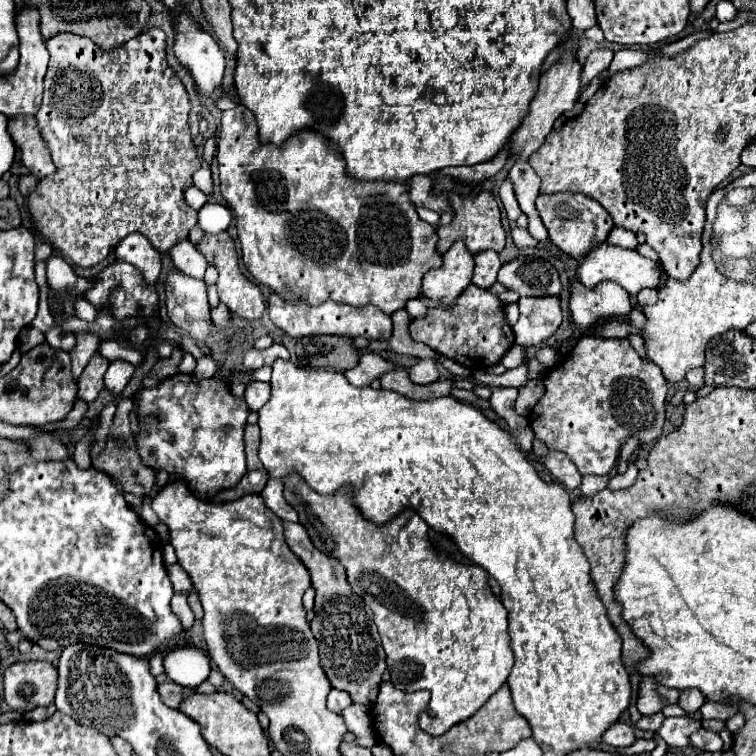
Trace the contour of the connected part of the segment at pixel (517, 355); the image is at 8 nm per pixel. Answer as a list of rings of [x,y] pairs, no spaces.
[[[514,344],[501,359],[501,363],[506,367],[506,369],[513,369],[518,367],[525,359],[526,348],[521,345]]]

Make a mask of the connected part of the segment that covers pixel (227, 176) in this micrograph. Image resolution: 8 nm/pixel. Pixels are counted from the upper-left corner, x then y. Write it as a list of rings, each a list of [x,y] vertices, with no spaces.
[[[236,105],[234,109],[224,111],[224,115],[222,115],[220,133],[218,133],[218,151],[216,151],[222,197],[226,199],[228,207],[234,211],[238,239],[240,239],[240,247],[242,247],[242,261],[244,261],[246,269],[252,273],[252,277],[258,283],[268,285],[272,291],[280,293],[280,297],[284,297],[286,301],[296,301],[296,303],[306,303],[306,305],[320,305],[320,303],[332,299],[332,301],[344,301],[354,307],[374,305],[374,307],[382,309],[384,313],[392,315],[394,311],[404,309],[410,299],[416,299],[420,295],[424,273],[440,267],[442,257],[436,253],[436,241],[438,241],[436,229],[432,225],[420,221],[414,205],[406,197],[408,185],[406,183],[388,183],[388,181],[360,181],[360,179],[348,175],[346,161],[344,161],[342,153],[338,151],[338,147],[312,129],[304,129],[304,131],[292,135],[282,147],[276,147],[272,143],[260,143],[256,133],[258,133],[258,127],[256,127],[254,115],[244,105]]]

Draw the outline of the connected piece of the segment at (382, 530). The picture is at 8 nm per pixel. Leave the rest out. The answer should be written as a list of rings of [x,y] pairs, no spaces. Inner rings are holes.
[[[288,473],[282,481],[284,499],[296,509],[312,543],[322,553],[340,559],[346,567],[350,587],[374,611],[374,623],[382,637],[386,663],[390,667],[390,681],[398,687],[412,687],[412,691],[428,689],[432,693],[432,715],[420,715],[420,727],[430,735],[442,735],[452,725],[472,717],[508,679],[514,663],[508,637],[508,613],[488,585],[490,575],[478,565],[458,563],[446,551],[434,547],[428,537],[428,525],[414,509],[404,509],[392,521],[376,525],[356,509],[356,503],[352,501],[352,485],[342,485],[332,495],[320,495],[314,489],[308,489],[308,483],[300,473]]]

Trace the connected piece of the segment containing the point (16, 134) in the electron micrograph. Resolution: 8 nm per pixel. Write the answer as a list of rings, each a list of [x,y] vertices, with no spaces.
[[[10,117],[8,131],[20,149],[22,163],[30,169],[30,175],[44,179],[56,173],[56,165],[50,159],[48,147],[40,137],[40,129],[34,117]]]

